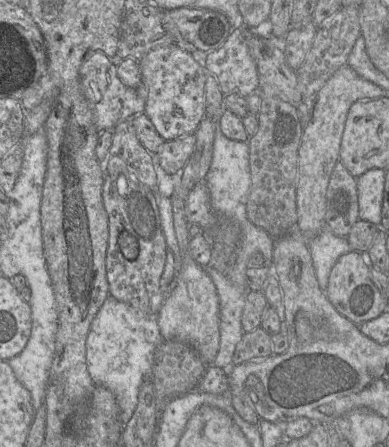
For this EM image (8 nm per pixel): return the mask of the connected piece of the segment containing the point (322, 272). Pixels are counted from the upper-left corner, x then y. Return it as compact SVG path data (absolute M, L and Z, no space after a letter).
M327 228L309 239L308 245L319 287L325 291L333 266L351 248L346 237L336 236Z

